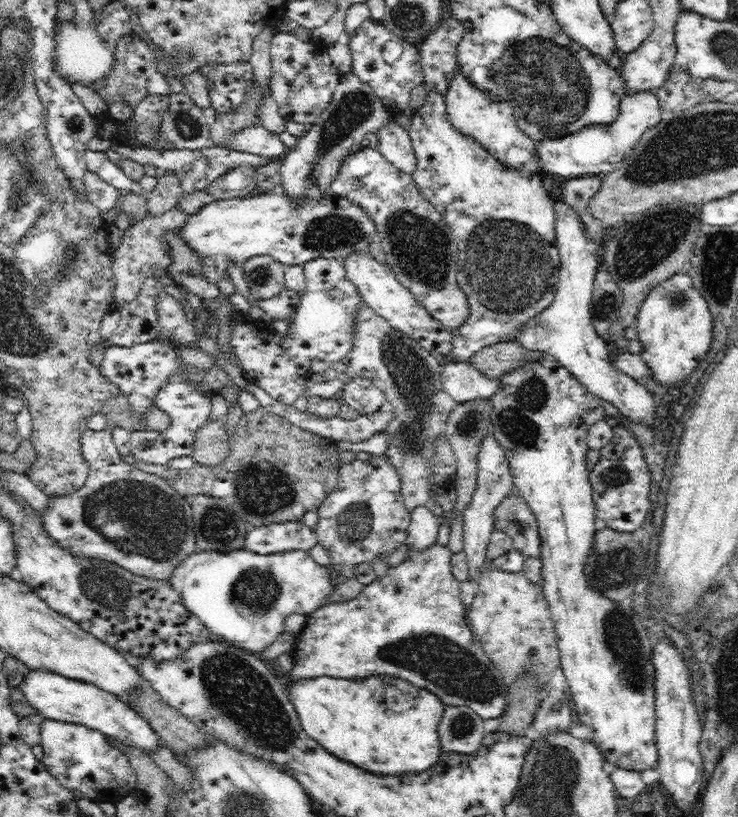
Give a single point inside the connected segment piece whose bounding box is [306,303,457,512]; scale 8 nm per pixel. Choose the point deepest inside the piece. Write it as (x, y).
(409, 376)

